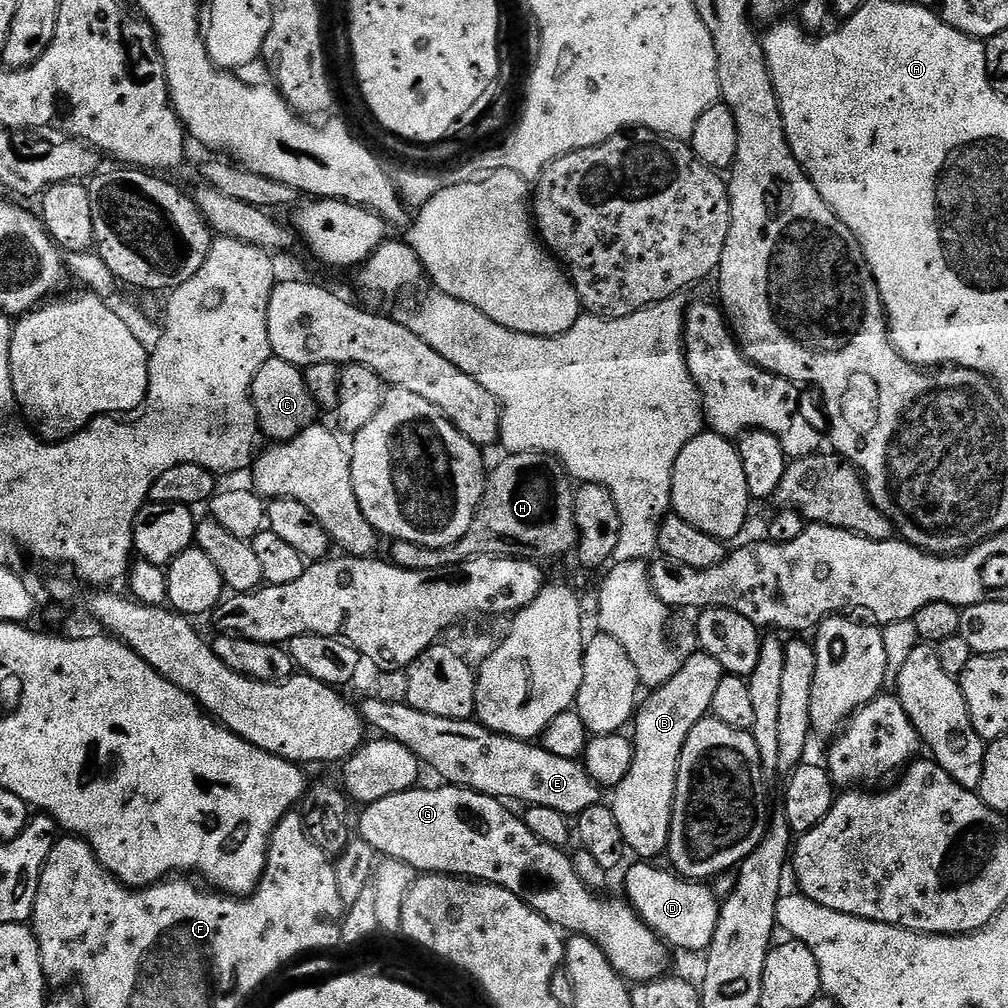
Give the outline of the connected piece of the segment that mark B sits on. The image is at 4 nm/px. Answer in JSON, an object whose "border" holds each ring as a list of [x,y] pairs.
{"border":[[[693,652],[693,656],[685,655],[682,670],[670,682],[651,689],[648,697],[643,697],[634,717],[636,736],[631,737],[634,758],[626,778],[611,793],[610,807],[622,829],[624,847],[644,862],[655,861],[655,856],[663,857],[667,853],[682,746],[686,746],[690,730],[711,713],[718,682],[726,675],[710,654]]]}

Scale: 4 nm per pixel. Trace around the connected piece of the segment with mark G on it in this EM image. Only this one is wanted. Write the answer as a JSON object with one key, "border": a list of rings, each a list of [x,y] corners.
{"border":[[[417,786],[409,792],[399,792],[390,798],[367,805],[360,816],[359,839],[365,840],[381,857],[406,862],[420,874],[439,874],[467,878],[473,882],[497,884],[522,898],[542,918],[568,934],[590,938],[606,954],[606,958],[628,982],[658,980],[665,975],[669,945],[665,944],[646,922],[632,909],[627,899],[603,900],[603,895],[587,888],[572,865],[572,857],[565,849],[555,848],[530,834],[519,815],[511,812],[507,803],[469,788]]]}

